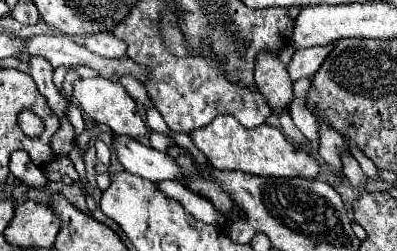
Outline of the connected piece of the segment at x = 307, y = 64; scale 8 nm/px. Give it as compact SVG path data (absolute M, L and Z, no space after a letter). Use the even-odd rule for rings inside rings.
M327 44L327 46L313 46L307 50L297 50L291 64L287 66L289 76L293 80L299 80L303 76L313 76L315 70L319 70L319 66L323 64L323 60L329 56L329 52L335 48L335 44Z

